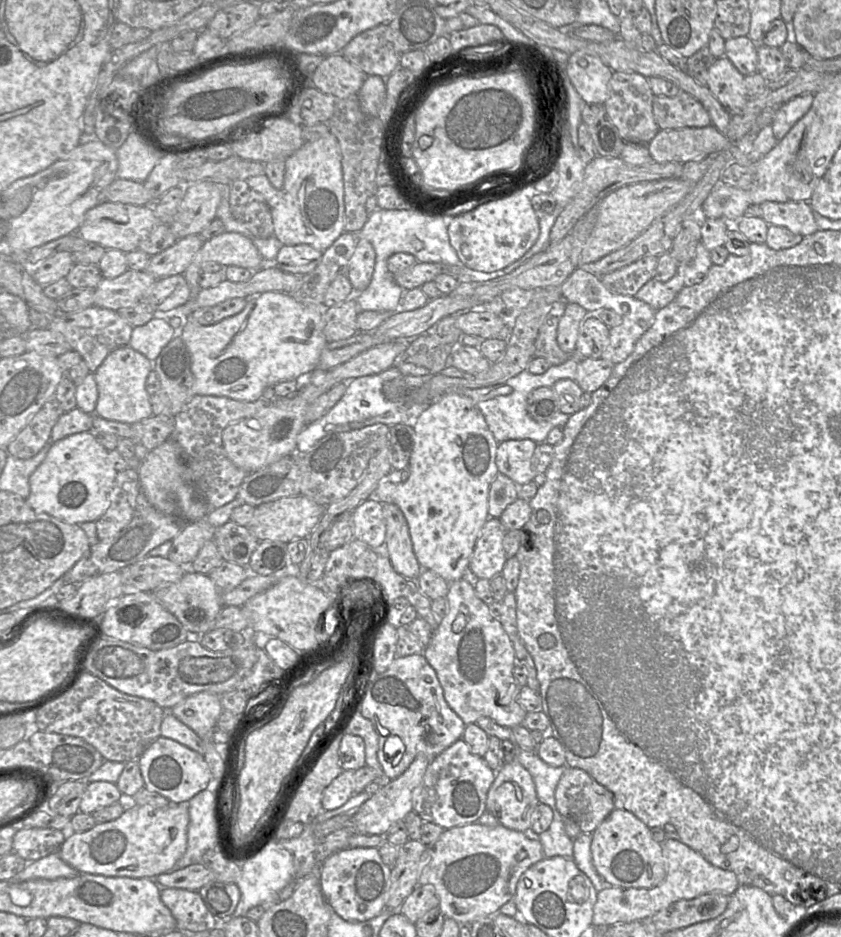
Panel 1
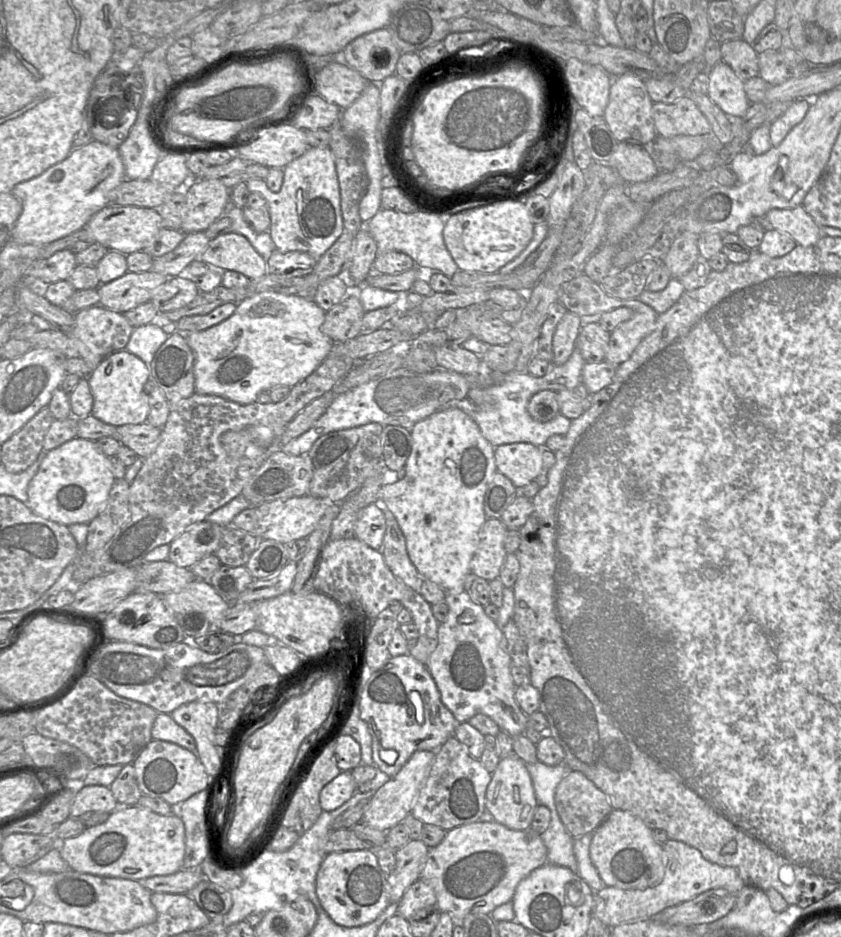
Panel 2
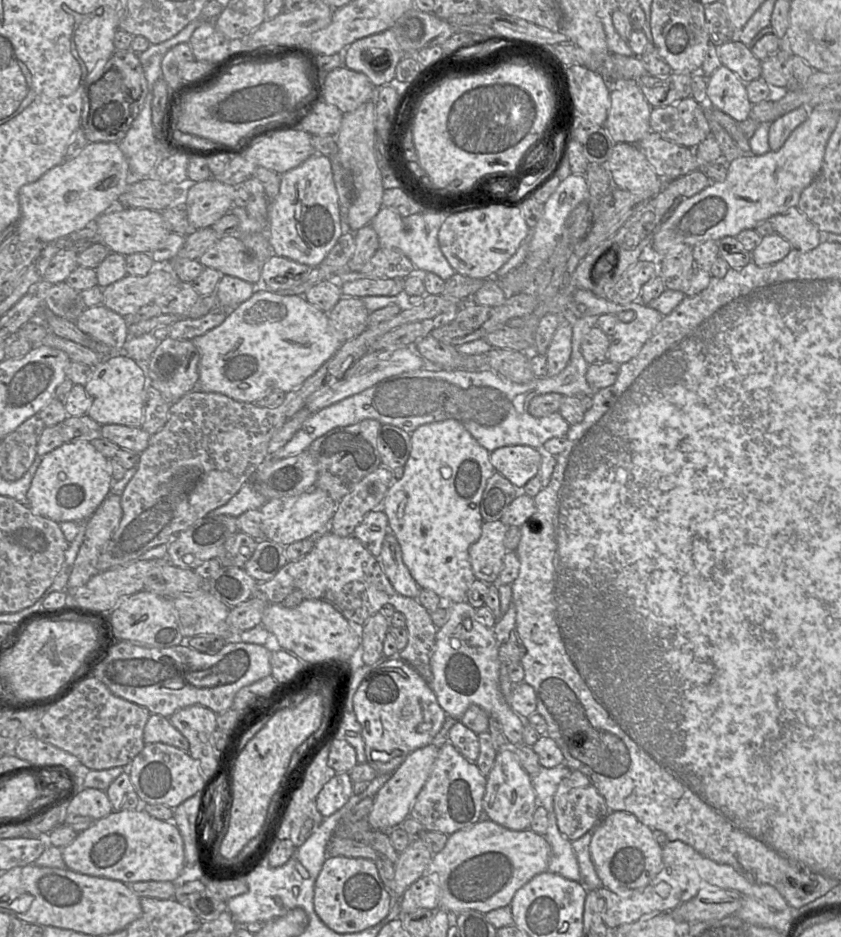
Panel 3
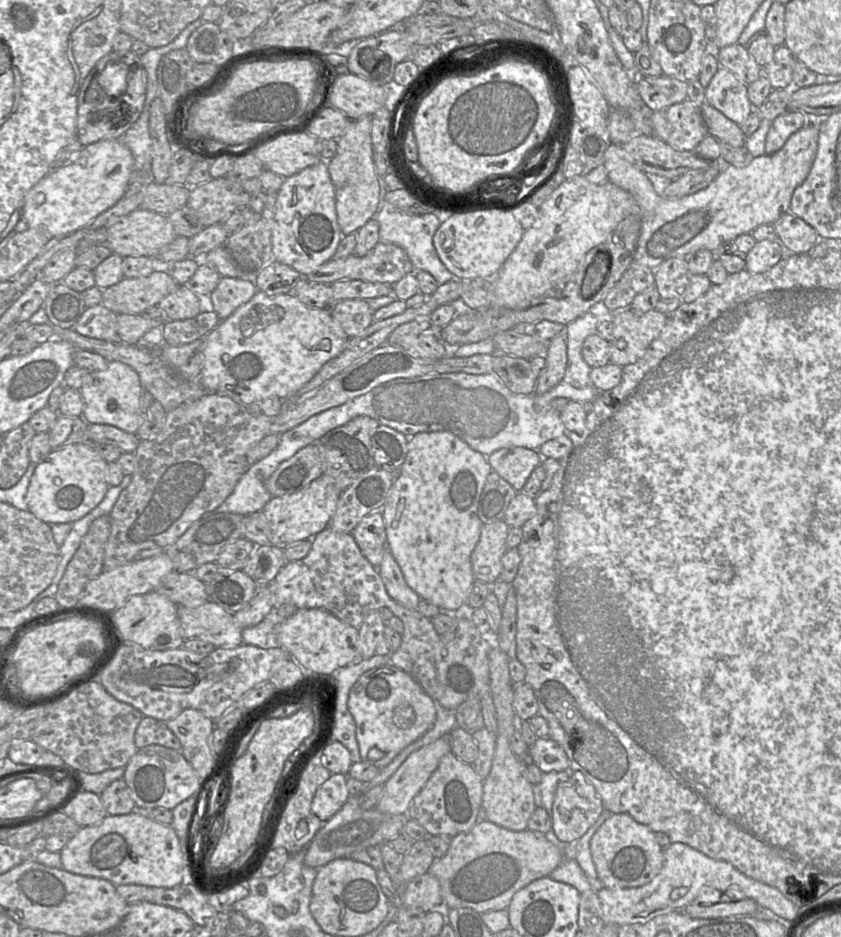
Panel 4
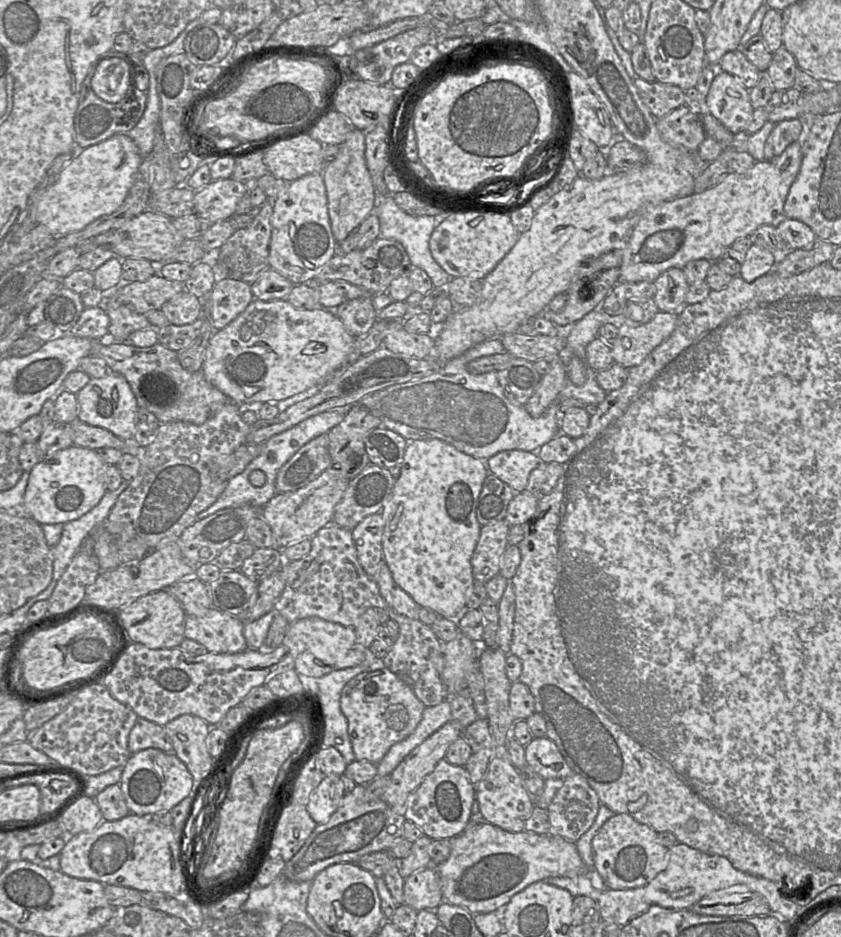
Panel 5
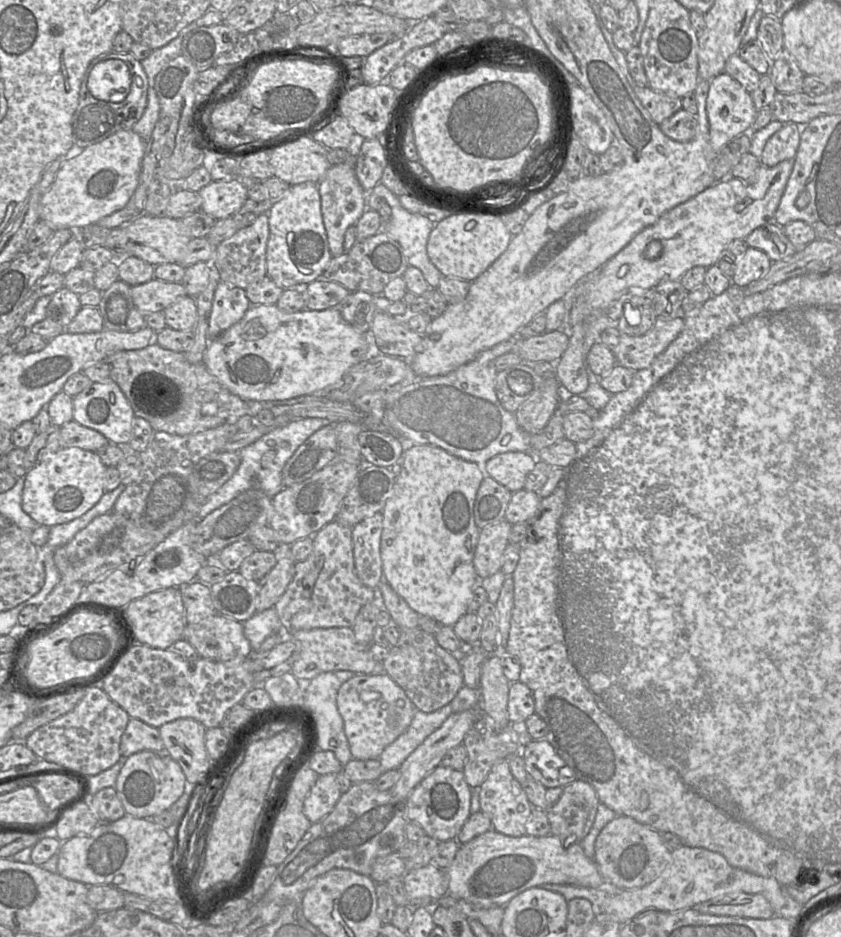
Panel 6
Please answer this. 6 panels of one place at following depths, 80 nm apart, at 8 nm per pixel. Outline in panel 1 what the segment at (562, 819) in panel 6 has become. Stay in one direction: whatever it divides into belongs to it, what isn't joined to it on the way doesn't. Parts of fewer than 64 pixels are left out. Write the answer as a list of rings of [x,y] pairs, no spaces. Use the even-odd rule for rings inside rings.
[[[566,767],[555,791],[555,803],[564,818],[571,818],[583,833],[594,830],[614,810],[614,799],[587,772]]]

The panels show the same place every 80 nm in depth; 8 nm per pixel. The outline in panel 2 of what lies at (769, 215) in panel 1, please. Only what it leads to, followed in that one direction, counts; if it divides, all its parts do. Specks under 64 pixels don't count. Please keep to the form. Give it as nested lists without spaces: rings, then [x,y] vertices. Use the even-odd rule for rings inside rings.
[[[802,204],[794,208],[771,209],[766,218],[774,229],[789,234],[798,245],[804,247],[814,245],[822,236],[820,226]]]

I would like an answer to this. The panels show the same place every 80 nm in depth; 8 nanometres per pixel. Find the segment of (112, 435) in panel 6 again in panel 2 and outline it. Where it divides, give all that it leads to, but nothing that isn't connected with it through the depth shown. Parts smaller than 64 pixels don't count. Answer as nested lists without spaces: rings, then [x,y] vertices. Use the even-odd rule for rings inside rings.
[[[126,349],[108,355],[88,376],[93,395],[91,415],[116,427],[146,422],[149,404],[145,385],[149,379],[149,365]]]

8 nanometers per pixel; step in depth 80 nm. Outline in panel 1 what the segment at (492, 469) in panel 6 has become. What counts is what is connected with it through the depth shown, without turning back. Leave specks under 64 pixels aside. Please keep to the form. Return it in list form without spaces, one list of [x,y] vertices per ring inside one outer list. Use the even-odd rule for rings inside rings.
[[[513,439],[500,442],[496,451],[498,471],[517,486],[534,481],[535,451],[537,443],[530,439]]]

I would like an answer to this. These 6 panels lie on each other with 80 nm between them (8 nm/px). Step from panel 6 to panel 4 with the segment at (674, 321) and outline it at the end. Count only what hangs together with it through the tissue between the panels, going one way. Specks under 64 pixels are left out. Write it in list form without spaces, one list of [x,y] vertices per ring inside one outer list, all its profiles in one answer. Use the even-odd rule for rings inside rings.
[[[631,308],[623,311],[611,311],[617,313],[613,320],[613,339],[609,342],[609,359],[610,363],[624,367],[639,360],[645,353],[651,342],[660,334],[665,326],[667,315],[651,310],[643,315],[636,315]],[[624,339],[627,343],[624,349],[619,349],[616,342]]]

